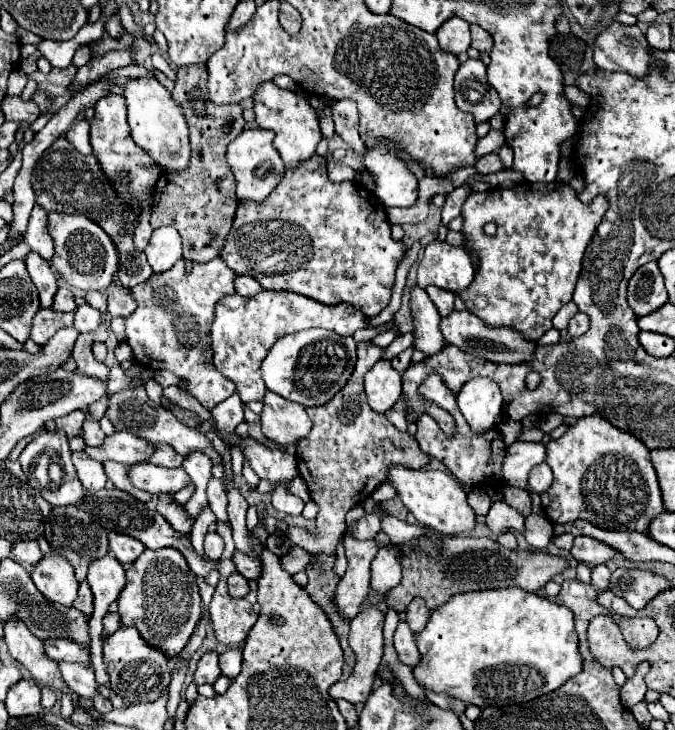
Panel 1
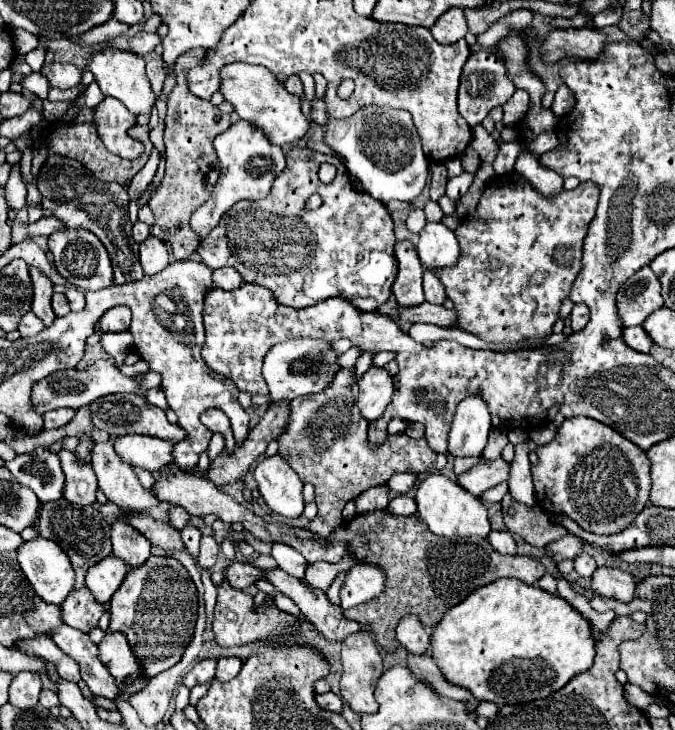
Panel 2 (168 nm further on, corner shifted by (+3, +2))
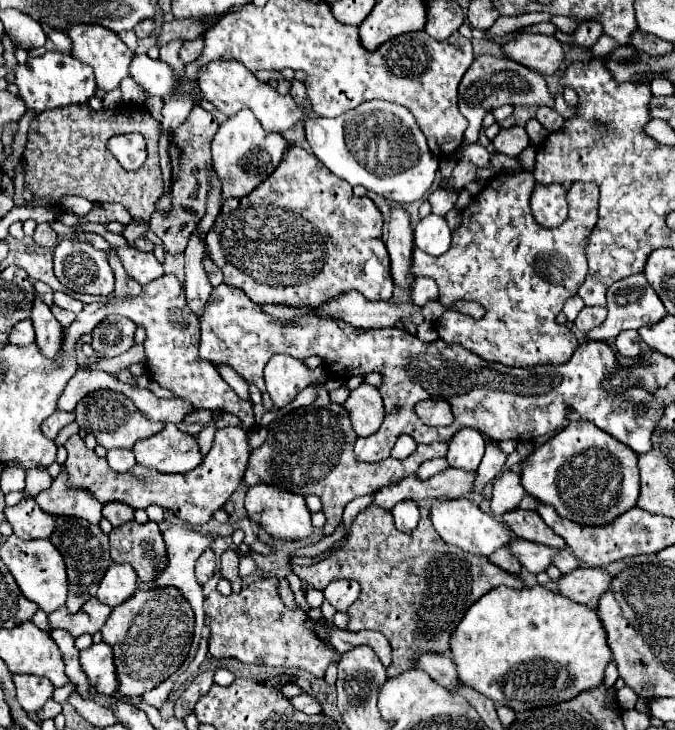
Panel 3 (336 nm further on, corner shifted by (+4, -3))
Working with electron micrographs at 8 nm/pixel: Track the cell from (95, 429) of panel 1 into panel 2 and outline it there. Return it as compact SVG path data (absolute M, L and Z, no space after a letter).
M96 442L92 460L92 468L98 476L98 486L110 502L138 512L146 512L158 502L152 494L148 494L148 490L142 488L132 466L118 458L112 442Z

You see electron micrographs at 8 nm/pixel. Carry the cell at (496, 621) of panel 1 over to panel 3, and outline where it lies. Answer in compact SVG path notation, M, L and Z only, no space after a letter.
M535 585L521 591L511 587L495 587L495 591L489 591L483 599L477 599L459 621L459 627L451 633L451 657L457 667L459 683L487 695L497 705L505 705L513 711L525 711L557 705L577 697L581 691L597 687L603 681L603 671L611 659L611 649L593 609Z

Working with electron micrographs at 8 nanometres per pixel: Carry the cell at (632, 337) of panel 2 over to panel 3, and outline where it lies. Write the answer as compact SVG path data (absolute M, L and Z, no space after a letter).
M621 331L615 339L615 347L625 357L639 357L641 355L641 343L637 331Z

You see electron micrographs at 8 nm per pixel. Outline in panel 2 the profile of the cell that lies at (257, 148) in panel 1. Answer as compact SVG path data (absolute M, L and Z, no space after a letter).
M238 120L226 132L218 134L214 138L214 150L216 150L220 166L222 166L218 184L214 188L214 194L208 198L208 202L204 202L190 218L190 228L200 238L206 238L210 234L210 230L214 230L218 226L220 216L234 202L238 202L238 200L258 200L258 198L268 196L276 174L280 174L286 166L282 148L274 146L258 126L254 126L252 122L246 122L246 120Z

